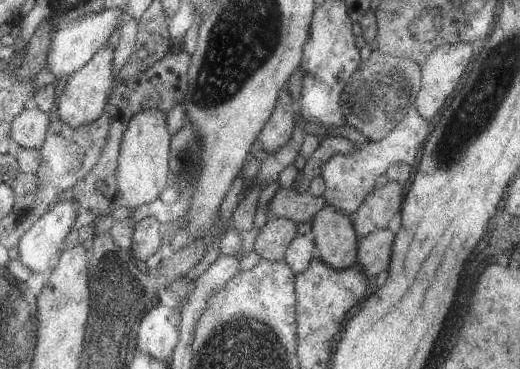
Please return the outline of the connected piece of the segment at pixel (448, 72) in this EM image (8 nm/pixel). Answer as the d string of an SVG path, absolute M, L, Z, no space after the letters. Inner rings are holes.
M453 43L453 45L439 45L435 51L431 51L431 55L427 55L427 59L423 59L421 63L421 89L415 97L413 107L419 111L419 115L427 121L431 121L437 111L443 107L445 99L449 99L449 93L453 93L453 89L457 87L459 77L463 75L465 67L469 65L471 57L473 57L473 43Z

